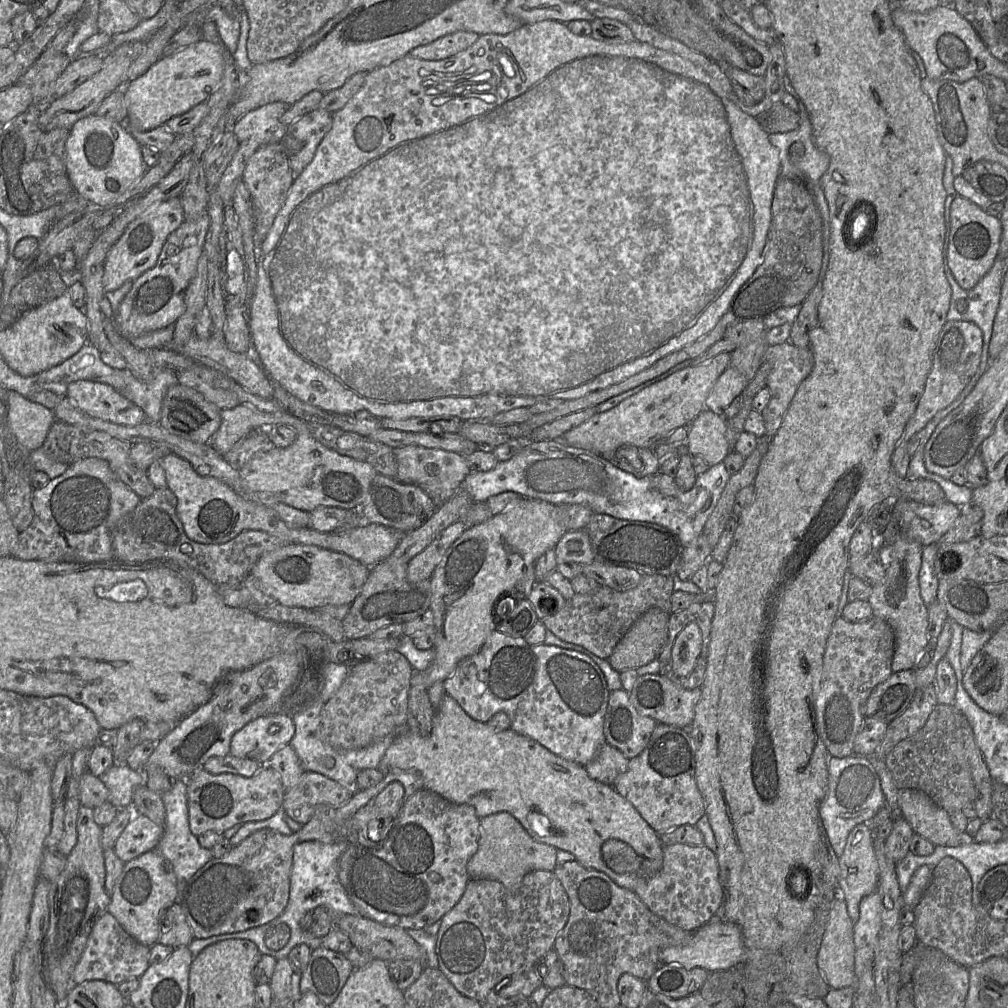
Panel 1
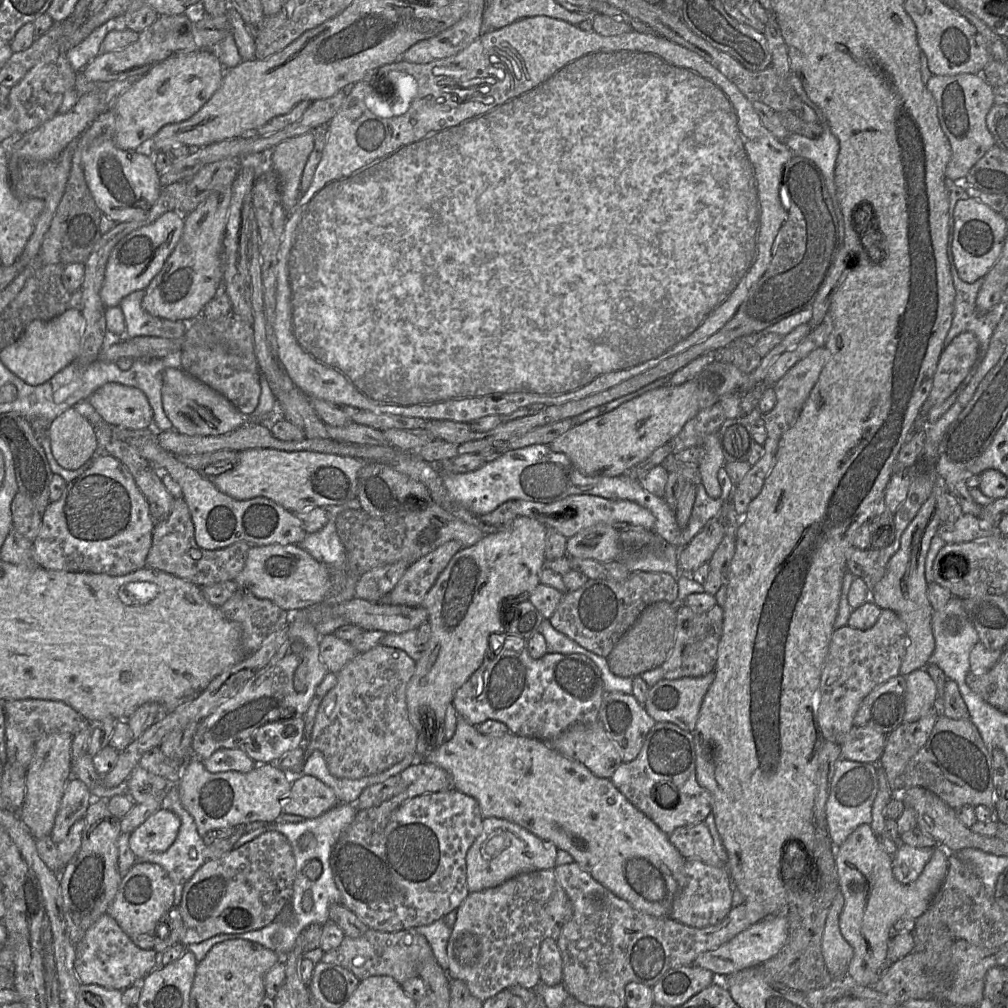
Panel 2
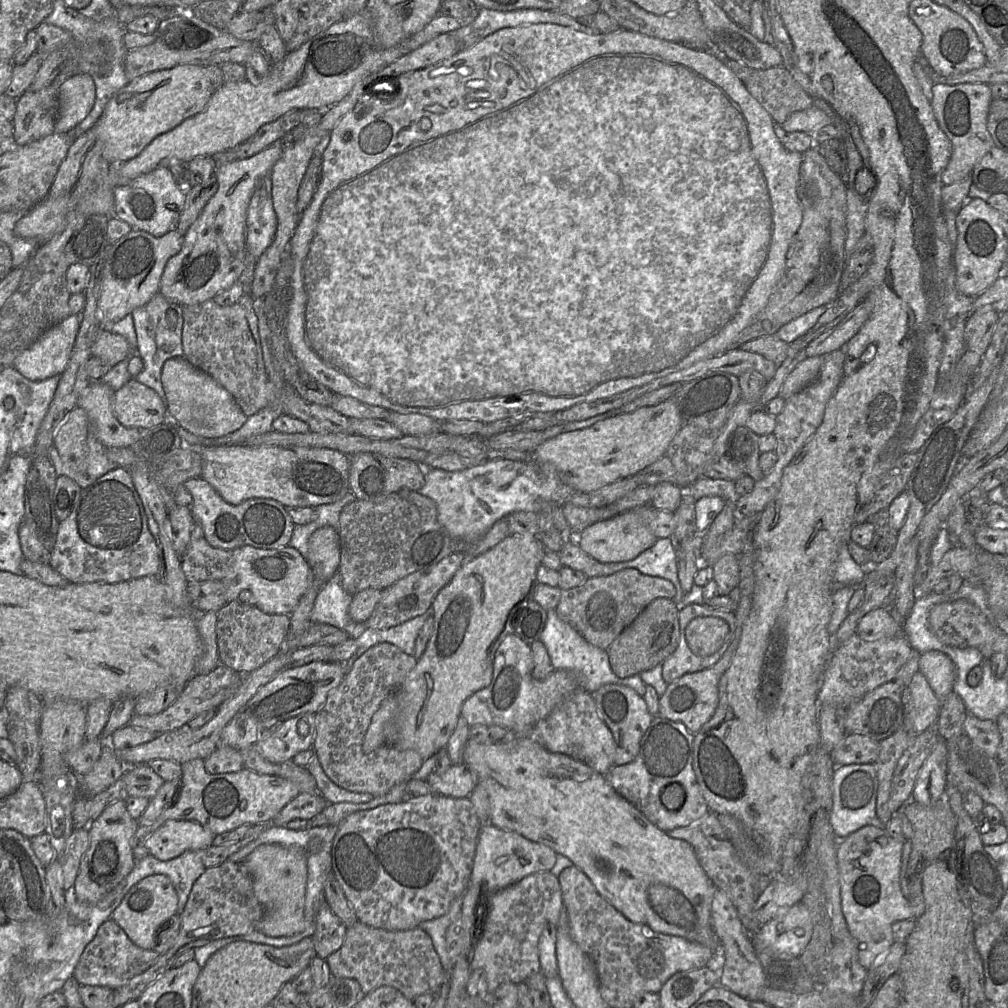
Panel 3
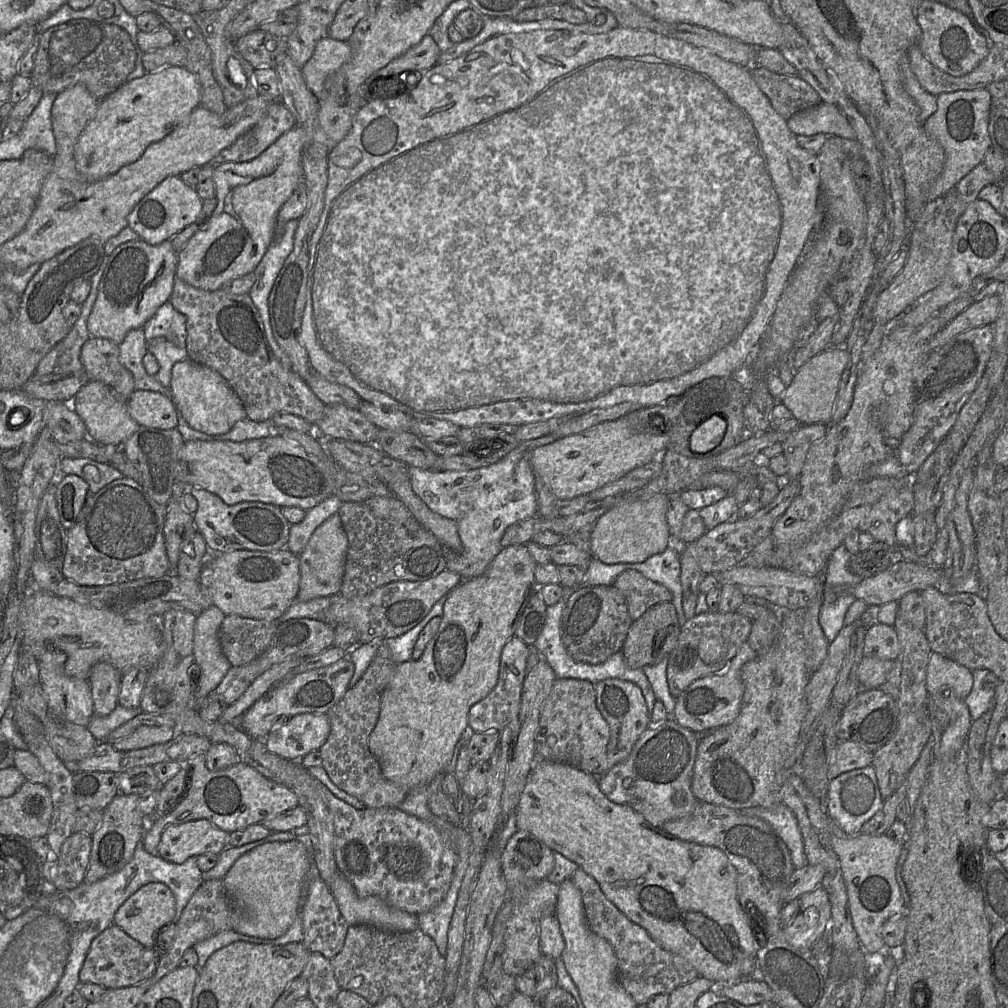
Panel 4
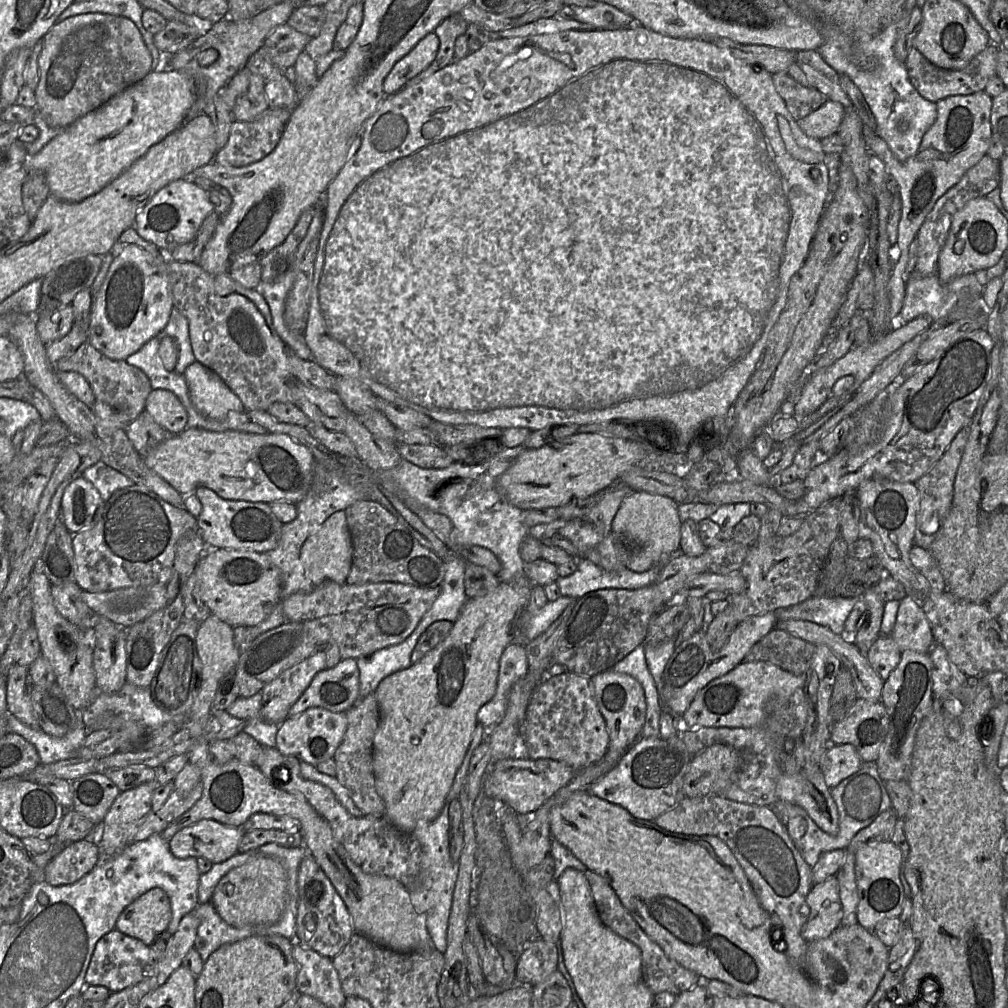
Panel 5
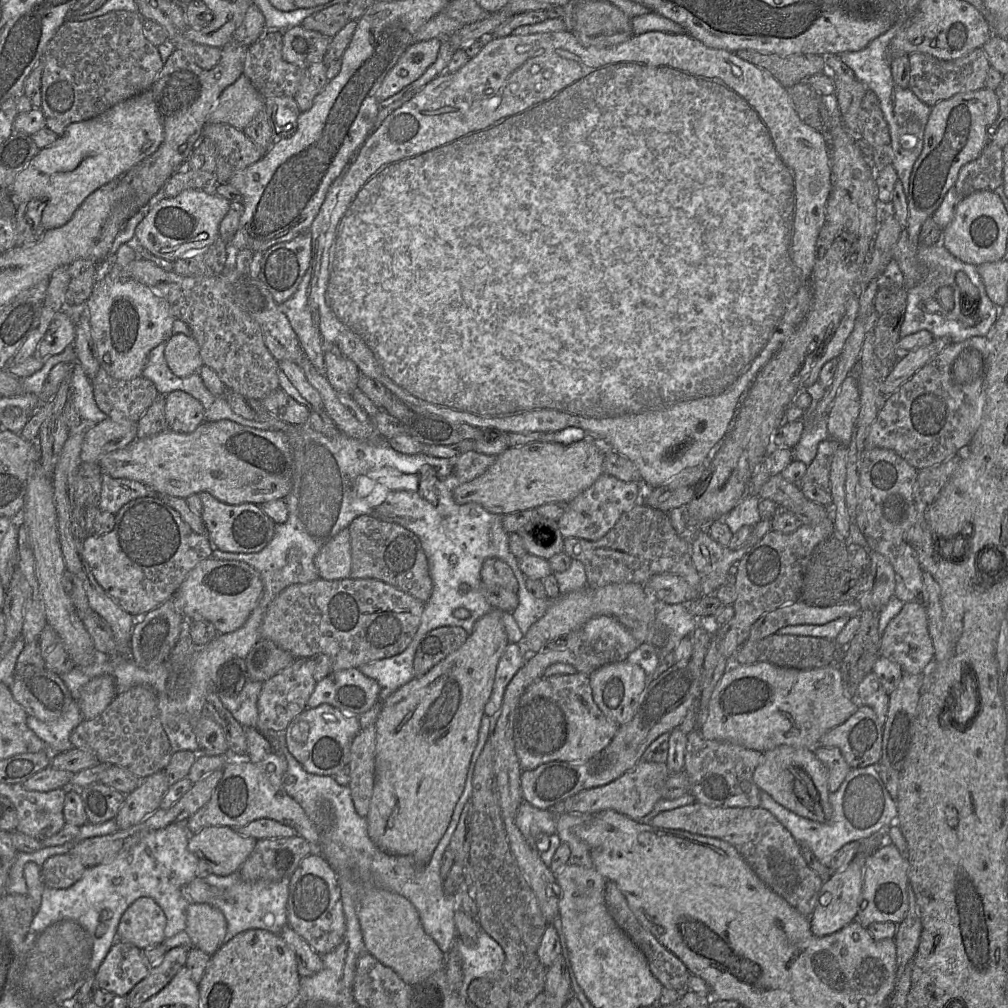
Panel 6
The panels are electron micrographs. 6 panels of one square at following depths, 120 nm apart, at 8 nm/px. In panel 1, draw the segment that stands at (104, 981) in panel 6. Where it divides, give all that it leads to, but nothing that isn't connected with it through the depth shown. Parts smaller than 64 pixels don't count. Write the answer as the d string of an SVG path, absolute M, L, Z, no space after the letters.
M106 910L92 927L86 946L73 971L73 984L104 980L118 986L124 981L139 979L150 965L149 955L150 947L134 939Z

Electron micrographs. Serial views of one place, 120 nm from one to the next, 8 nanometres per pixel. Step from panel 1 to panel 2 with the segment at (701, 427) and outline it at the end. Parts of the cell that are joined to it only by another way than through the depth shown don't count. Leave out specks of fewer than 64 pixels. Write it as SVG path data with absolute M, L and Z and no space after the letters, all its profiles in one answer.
M712 433L705 437L702 446L704 457L699 463L699 471L702 484L711 498L721 496L721 487L718 482L717 473L725 465L725 458L721 449L719 433Z

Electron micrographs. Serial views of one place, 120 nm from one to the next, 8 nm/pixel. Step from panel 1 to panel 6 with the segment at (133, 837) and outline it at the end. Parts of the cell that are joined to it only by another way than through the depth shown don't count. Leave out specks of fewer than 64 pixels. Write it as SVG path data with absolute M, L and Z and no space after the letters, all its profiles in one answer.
M210 826L192 834L188 850L205 860L212 873L227 876L240 870L257 839L237 833L232 827Z

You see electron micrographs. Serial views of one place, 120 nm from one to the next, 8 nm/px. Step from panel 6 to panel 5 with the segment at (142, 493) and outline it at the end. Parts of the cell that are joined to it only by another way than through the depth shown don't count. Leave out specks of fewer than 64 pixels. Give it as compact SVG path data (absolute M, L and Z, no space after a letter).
M99 461L91 467L87 468L83 472L82 477L86 477L88 481L98 490L103 501L108 500L116 490L131 486L134 483L124 474L118 472L117 470L108 466L102 461Z

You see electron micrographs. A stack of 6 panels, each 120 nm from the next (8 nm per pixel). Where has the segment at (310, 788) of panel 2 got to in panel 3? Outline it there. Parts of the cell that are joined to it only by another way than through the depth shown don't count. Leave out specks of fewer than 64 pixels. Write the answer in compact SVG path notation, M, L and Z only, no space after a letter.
M300 792L297 797L283 807L271 824L284 826L289 821L296 819L309 820L318 815L327 804L329 803L319 792Z

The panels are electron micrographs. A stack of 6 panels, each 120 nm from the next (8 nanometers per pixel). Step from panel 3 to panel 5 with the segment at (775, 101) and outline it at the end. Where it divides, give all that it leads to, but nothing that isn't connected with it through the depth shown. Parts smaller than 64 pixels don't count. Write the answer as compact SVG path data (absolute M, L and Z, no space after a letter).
M787 73L772 74L772 80L776 91L796 121L817 110L828 100L815 88L801 85Z

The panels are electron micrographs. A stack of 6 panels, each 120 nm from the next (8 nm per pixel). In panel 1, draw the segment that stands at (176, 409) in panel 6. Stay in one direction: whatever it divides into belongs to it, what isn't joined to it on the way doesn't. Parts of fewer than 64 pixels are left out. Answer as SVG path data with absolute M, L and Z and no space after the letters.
M78 380L67 387L66 398L92 417L134 426L146 420L144 410L122 396L112 386L90 380Z

